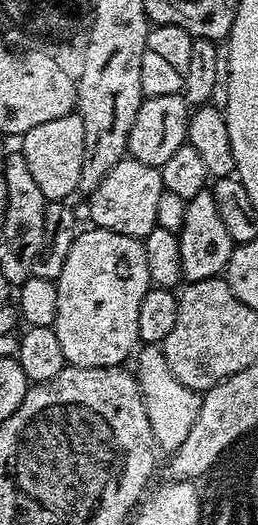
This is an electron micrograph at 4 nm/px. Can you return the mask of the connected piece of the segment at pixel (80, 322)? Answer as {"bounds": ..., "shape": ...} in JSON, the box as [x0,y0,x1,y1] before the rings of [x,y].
{"bounds":[54,228,150,370],"shape":[[[92,228],[88,230],[79,231],[78,240],[73,241],[70,252],[66,256],[66,260],[62,264],[62,272],[57,276],[56,295],[58,296],[58,308],[56,309],[56,321],[54,323],[54,329],[58,340],[58,348],[61,349],[61,354],[64,357],[65,363],[69,367],[79,368],[81,370],[107,370],[109,368],[119,367],[120,362],[124,362],[128,358],[128,353],[132,350],[132,344],[128,341],[128,334],[130,338],[130,324],[135,324],[138,320],[138,304],[140,299],[147,296],[150,289],[150,279],[147,273],[140,272],[136,274],[136,254],[132,250],[128,250],[129,243],[124,240],[108,240],[112,242],[96,242],[98,237],[97,231]]]}

